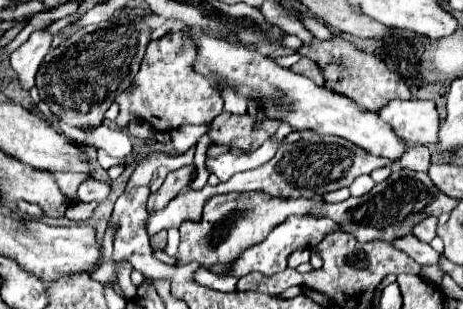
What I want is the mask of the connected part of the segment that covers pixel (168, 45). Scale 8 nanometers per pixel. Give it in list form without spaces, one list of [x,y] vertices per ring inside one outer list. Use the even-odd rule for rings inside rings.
[[[180,29],[176,33],[166,33],[160,39],[150,41],[140,71],[132,79],[134,89],[126,89],[116,95],[116,103],[120,107],[116,125],[124,129],[130,119],[136,119],[150,123],[156,131],[172,131],[182,125],[210,123],[214,117],[218,117],[224,107],[220,85],[212,85],[210,79],[198,75],[194,71],[194,61],[196,49],[188,49],[188,45],[184,45]]]

